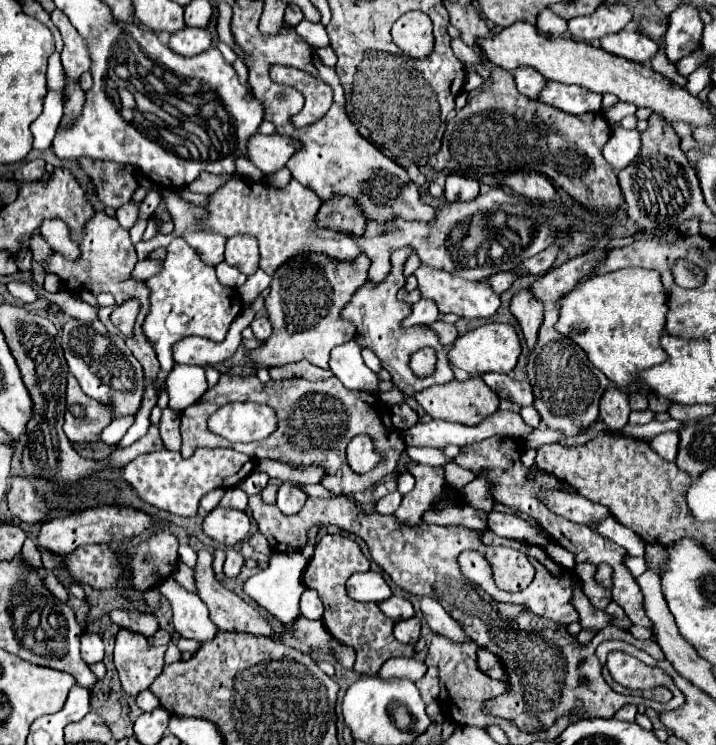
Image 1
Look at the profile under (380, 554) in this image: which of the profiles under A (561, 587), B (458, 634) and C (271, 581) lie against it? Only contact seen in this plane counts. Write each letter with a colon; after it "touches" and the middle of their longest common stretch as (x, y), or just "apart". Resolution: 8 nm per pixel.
A: touches (545, 617)
B: touches (447, 612)
C: touches (286, 552)

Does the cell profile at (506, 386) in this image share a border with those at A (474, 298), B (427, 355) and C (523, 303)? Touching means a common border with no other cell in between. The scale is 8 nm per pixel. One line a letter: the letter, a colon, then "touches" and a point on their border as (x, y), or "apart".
A: apart
B: apart
C: apart

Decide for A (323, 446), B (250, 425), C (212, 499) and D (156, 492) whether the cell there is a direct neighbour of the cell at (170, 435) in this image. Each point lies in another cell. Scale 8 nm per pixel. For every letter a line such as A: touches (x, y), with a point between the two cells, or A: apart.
A: touches (179, 431)
B: apart
C: apart
D: touches (170, 449)

